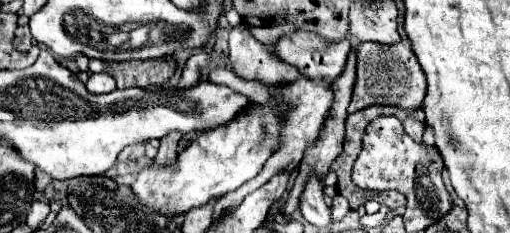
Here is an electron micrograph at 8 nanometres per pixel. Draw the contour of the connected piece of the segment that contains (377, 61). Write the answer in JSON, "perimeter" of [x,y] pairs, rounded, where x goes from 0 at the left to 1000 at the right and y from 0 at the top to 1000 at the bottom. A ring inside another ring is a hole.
{"perimeter":[[[790,159],[775,193],[751,193],[735,176],[716,176],[700,210],[700,348],[692,373],[692,425],[684,485],[716,468],[724,451],[786,451],[790,468],[822,468],[829,442],[829,399],[837,356],[814,227],[806,227],[802,176]]]}

